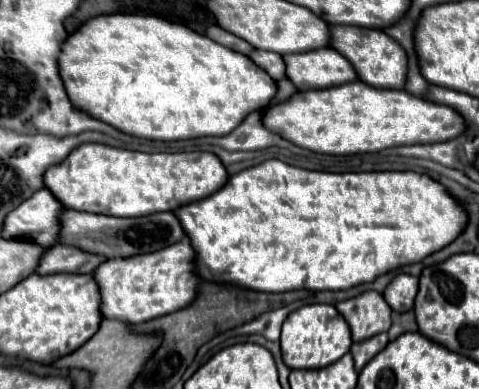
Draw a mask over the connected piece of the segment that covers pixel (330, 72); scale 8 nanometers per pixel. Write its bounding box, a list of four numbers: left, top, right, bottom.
[285,50,357,90]

